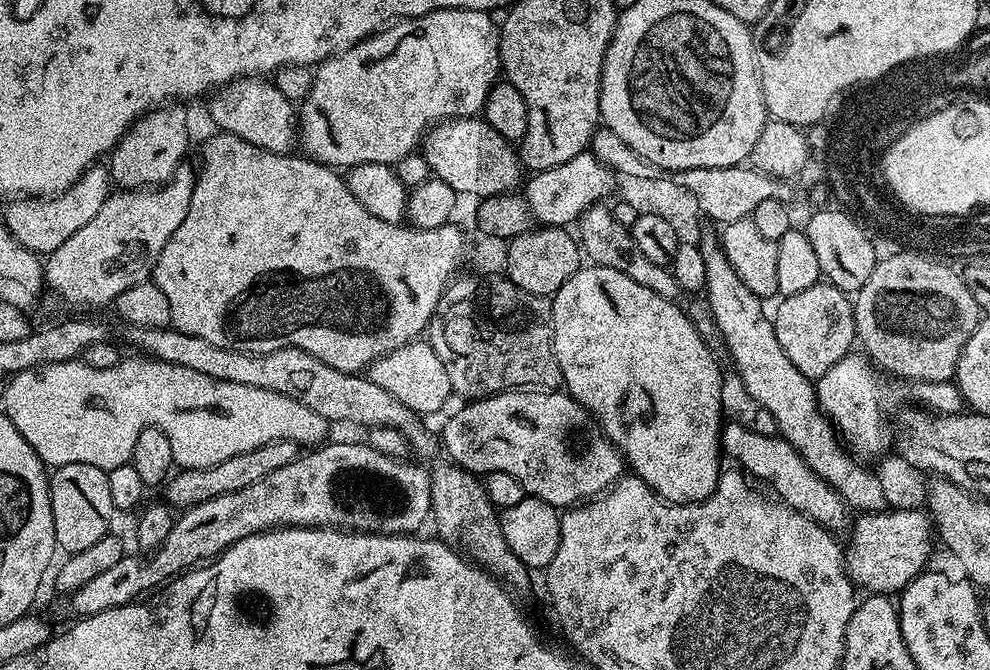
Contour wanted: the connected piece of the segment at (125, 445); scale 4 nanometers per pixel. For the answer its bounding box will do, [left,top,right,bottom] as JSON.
[3,358,330,472]

